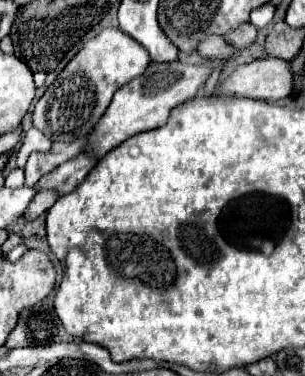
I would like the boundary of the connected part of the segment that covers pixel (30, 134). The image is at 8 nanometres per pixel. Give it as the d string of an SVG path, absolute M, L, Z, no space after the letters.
M37 128L27 130L27 134L23 138L23 144L19 148L19 154L17 154L17 166L23 168L25 160L31 152L49 152L51 146L53 146L53 140L47 138L41 130L37 130Z

